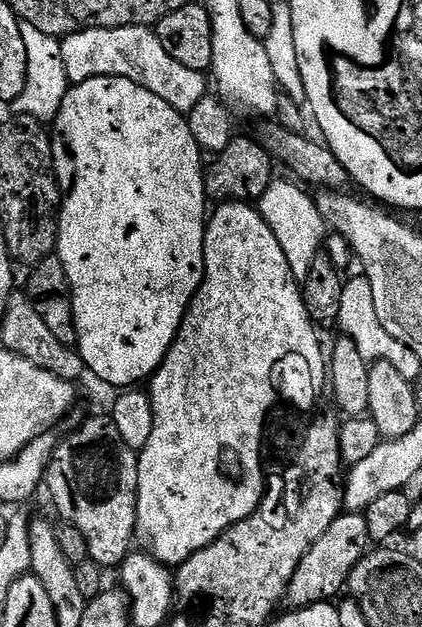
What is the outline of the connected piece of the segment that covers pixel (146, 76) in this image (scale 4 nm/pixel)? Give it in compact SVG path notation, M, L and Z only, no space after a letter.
M128 25L118 29L81 29L79 35L66 36L61 41L61 54L63 55L63 65L67 67L67 75L74 85L81 84L85 80L95 79L96 76L119 76L141 84L148 91L159 95L160 99L169 103L171 107L175 107L186 115L192 113L193 108L207 96L206 74L191 71L191 67L183 67L183 63L171 59L171 55L167 55L167 50L163 47L163 43L159 43L156 32L143 25Z

